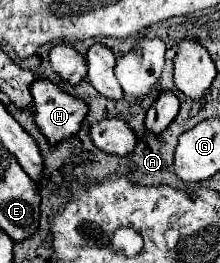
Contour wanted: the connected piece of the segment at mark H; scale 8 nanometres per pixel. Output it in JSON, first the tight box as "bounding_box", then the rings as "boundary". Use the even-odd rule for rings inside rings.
{"bounding_box":[31,80,87,142],"boundary":[[[37,80],[31,86],[35,122],[49,142],[71,138],[79,132],[83,118],[87,116],[87,102],[73,98],[51,80]]]}

